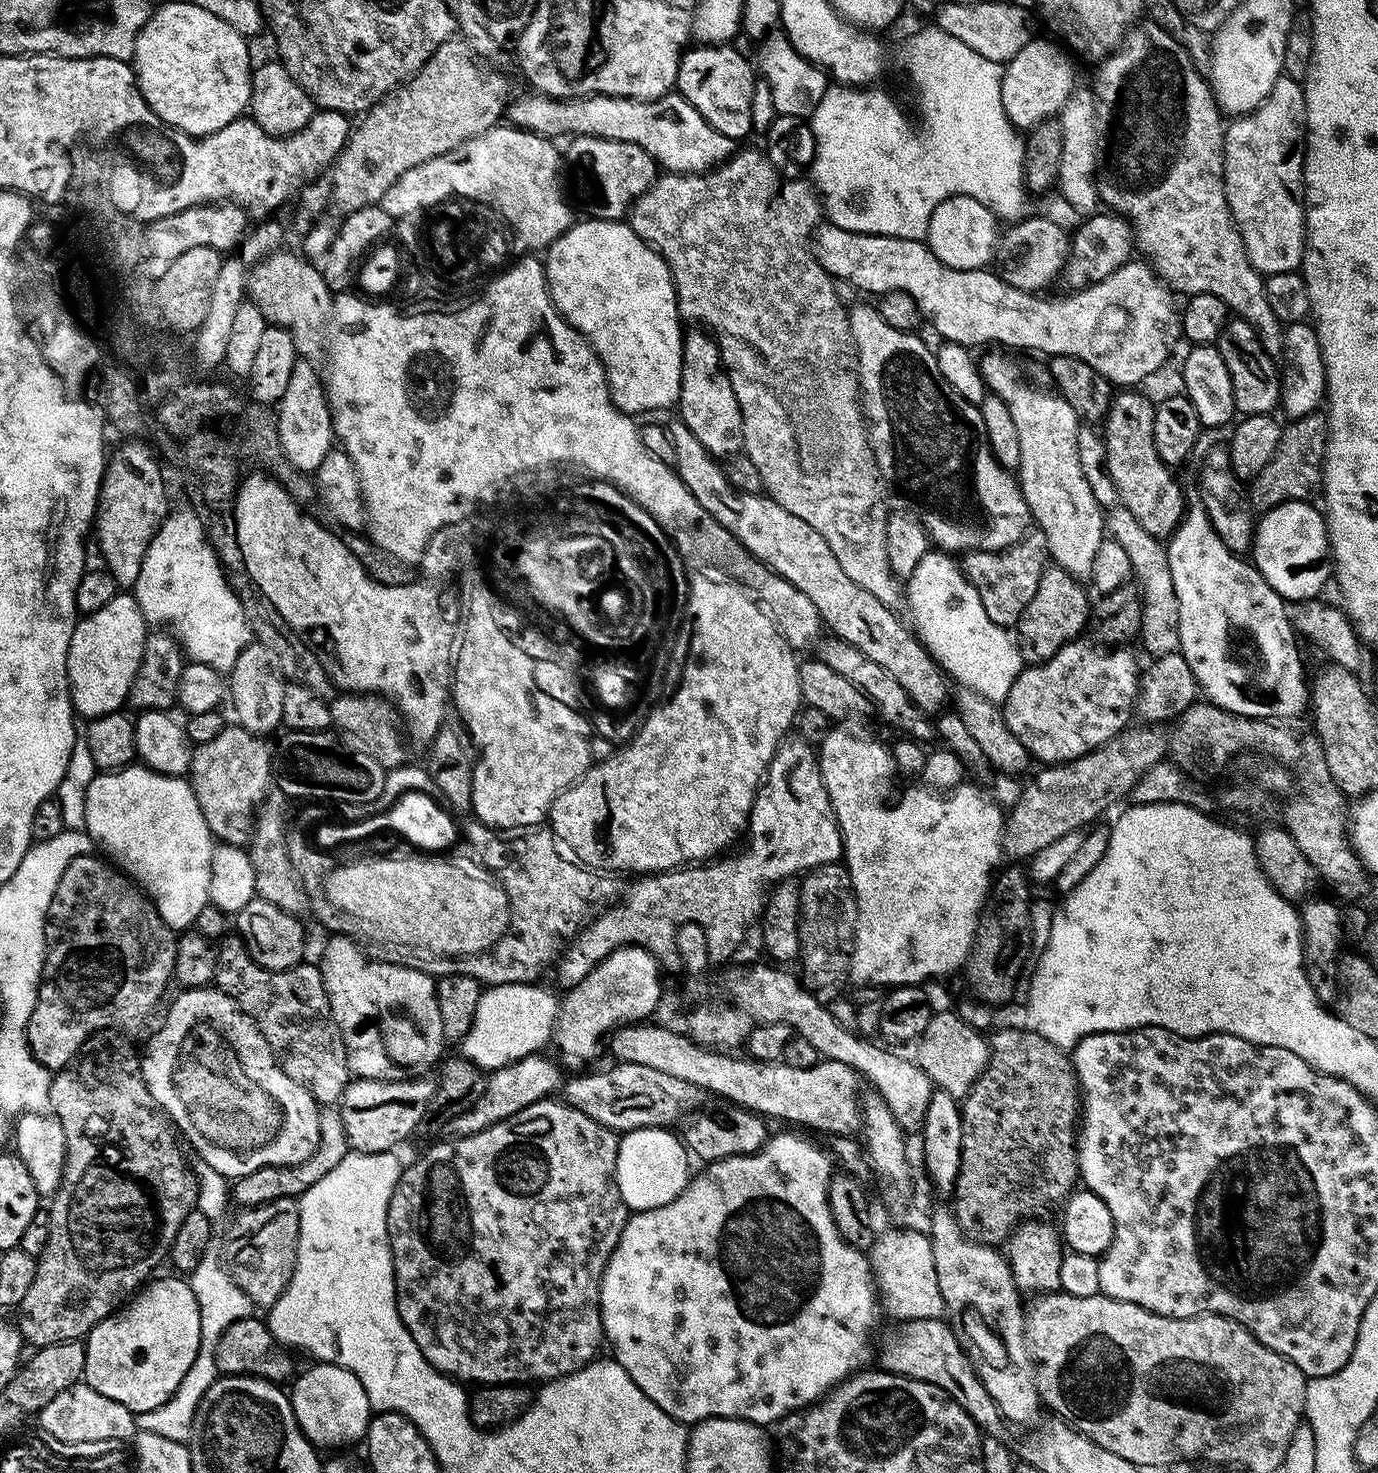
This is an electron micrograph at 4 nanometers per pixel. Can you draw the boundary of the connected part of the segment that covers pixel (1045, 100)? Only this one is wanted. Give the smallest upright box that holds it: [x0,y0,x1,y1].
[999,39,1076,130]

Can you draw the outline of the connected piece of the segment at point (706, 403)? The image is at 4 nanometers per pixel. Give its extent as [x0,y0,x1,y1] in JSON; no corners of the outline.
[678,335,742,457]

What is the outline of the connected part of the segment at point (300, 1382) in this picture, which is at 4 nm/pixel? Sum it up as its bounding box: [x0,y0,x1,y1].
[290,1362,372,1450]

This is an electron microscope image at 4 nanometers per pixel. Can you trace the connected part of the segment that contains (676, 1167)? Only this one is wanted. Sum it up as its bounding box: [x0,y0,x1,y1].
[616,1130,686,1213]

